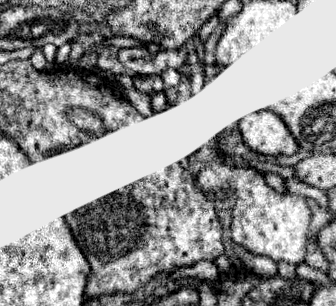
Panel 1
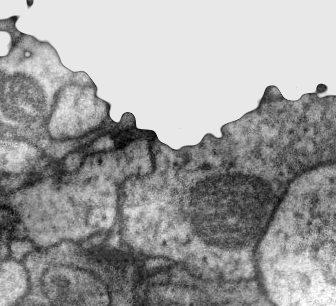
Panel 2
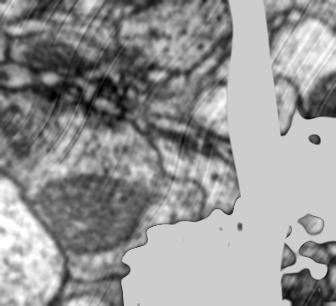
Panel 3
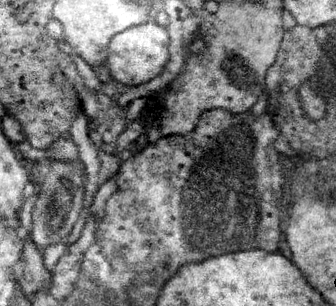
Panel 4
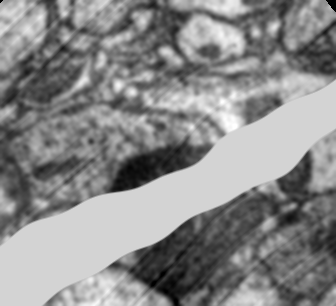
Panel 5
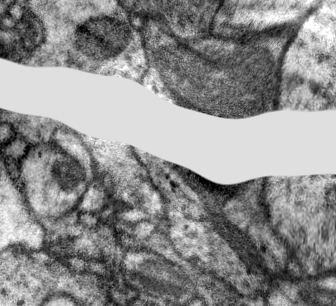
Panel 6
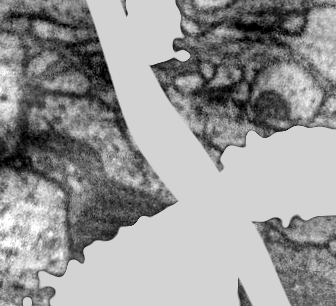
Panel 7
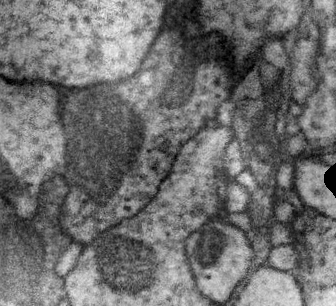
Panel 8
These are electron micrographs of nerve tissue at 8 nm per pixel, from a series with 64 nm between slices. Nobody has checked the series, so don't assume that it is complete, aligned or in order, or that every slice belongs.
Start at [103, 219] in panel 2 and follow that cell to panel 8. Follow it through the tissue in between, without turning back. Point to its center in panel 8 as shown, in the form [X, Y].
[134, 275]

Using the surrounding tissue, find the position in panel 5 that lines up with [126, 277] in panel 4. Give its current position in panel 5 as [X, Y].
[34, 180]

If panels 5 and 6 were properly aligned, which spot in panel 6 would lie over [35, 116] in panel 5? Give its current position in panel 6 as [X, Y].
[210, 282]

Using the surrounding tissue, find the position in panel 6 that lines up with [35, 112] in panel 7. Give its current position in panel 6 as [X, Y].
[244, 280]

